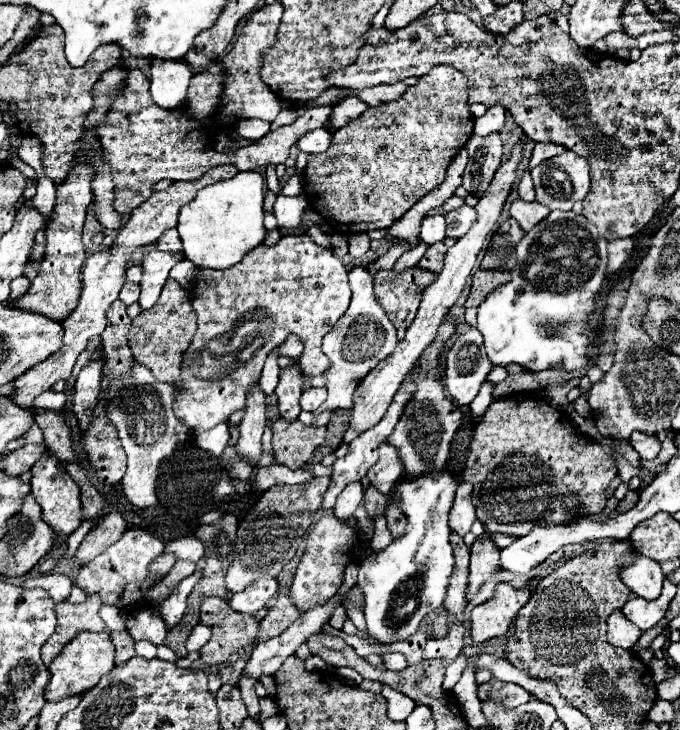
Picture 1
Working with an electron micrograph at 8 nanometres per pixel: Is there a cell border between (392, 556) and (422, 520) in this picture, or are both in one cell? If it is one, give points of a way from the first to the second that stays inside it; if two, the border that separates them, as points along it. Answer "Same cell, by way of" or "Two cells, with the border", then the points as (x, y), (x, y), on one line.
Same cell, by way of (412, 540)

